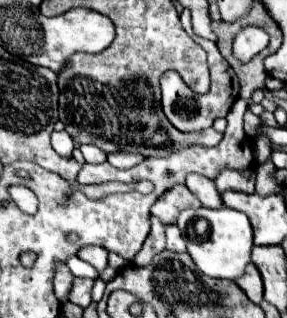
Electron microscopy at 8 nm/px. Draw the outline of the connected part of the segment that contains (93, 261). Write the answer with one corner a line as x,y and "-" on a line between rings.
92,245
82,247
82,249
78,251
78,257
80,257
82,261
90,263
92,267
96,267
98,271
104,271
104,269
108,267
108,251
106,251
104,247
92,247

